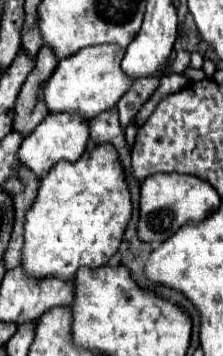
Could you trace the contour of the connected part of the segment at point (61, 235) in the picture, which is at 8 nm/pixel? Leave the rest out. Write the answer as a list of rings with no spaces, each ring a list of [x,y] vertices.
[[[110,143],[96,145],[76,161],[60,161],[44,177],[34,205],[26,213],[26,233],[22,249],[22,267],[34,277],[62,277],[72,279],[78,267],[100,267],[118,251],[124,229],[132,217],[132,195],[126,183],[126,173],[116,149]]]

